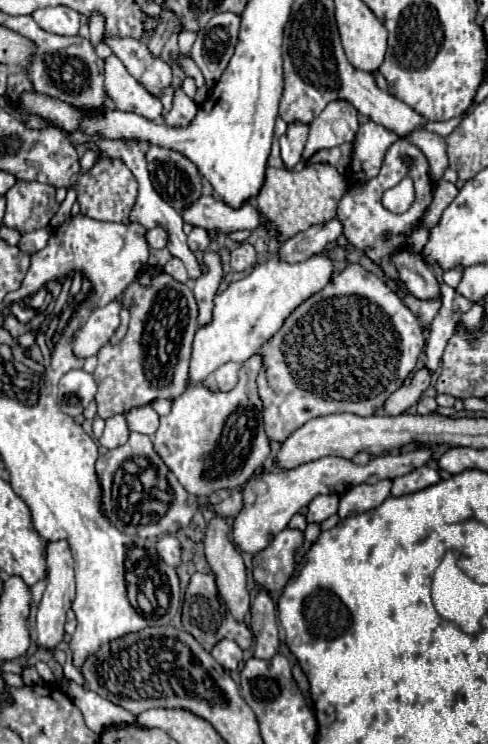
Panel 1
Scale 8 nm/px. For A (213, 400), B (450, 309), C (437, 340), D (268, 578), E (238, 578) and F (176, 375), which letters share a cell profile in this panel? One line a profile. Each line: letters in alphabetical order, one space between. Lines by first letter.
A
B C
D
E
F

